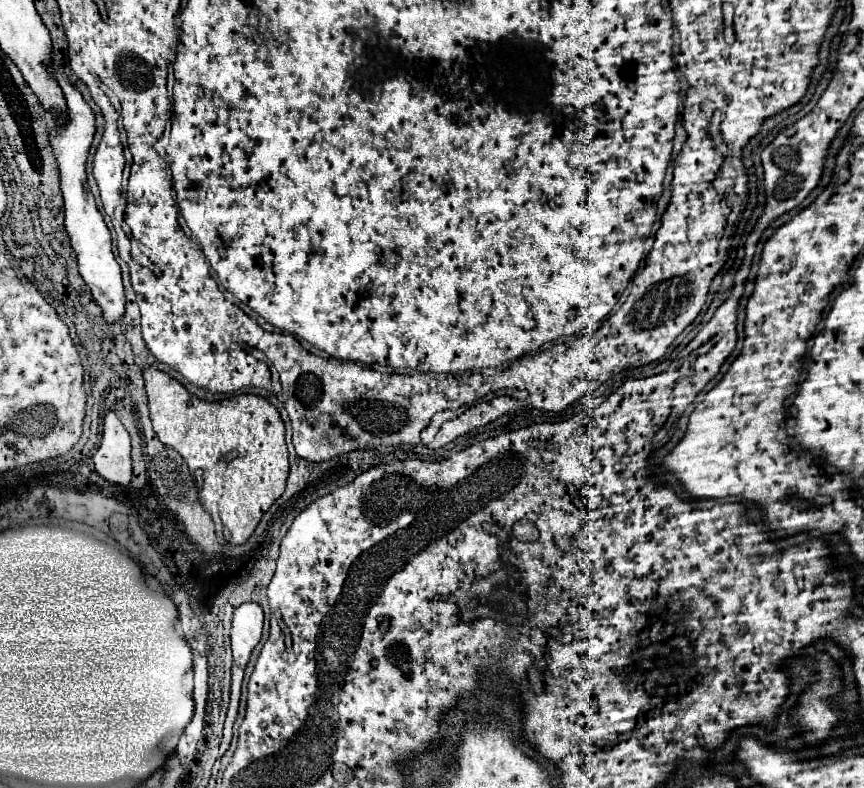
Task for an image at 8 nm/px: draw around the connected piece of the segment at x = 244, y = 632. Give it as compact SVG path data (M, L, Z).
M246 602L234 610L234 620L232 620L234 666L232 666L232 686L230 686L230 708L226 714L222 746L228 746L232 740L232 724L238 716L238 702L240 702L240 686L242 686L242 678L244 678L244 668L248 664L248 658L250 658L254 646L260 642L262 622L264 622L262 608L254 602Z

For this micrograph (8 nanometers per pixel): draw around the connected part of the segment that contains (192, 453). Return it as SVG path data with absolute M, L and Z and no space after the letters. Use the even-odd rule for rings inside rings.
M154 366L144 370L144 380L156 436L178 450L190 470L204 470L200 502L214 516L218 538L228 544L244 544L262 514L286 488L288 450L280 412L256 394L214 402L200 400L176 378ZM230 452L236 456L228 458Z

